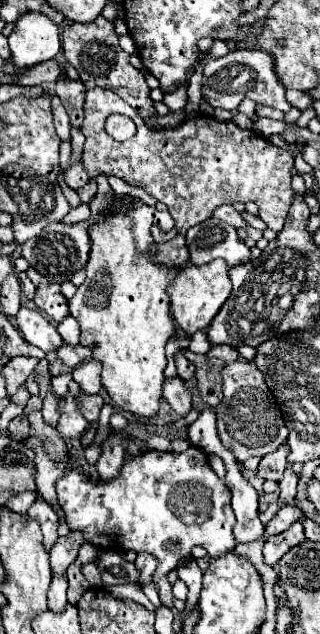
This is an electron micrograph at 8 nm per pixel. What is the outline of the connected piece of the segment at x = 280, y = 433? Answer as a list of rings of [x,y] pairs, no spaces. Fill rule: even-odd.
[[[235,360],[229,362],[223,370],[223,400],[215,408],[217,412],[217,430],[225,448],[233,452],[237,462],[247,458],[263,458],[269,452],[275,452],[287,438],[287,428],[281,410],[277,408],[275,398],[271,396],[263,374],[255,368],[253,362]]]

